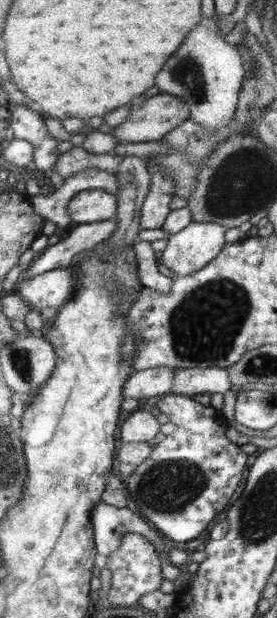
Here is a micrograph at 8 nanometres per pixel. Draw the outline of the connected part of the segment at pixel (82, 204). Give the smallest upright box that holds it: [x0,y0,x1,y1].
[67,189,117,224]

